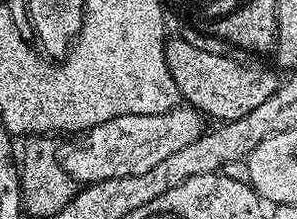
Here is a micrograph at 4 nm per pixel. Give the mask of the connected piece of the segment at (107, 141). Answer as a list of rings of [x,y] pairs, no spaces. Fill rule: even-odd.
[[[178,107],[166,113],[160,113],[159,115],[119,115],[119,119],[107,119],[107,123],[99,123],[95,127],[84,130],[84,132],[78,136],[81,137],[78,141],[69,141],[66,145],[62,144],[59,149],[59,160],[64,169],[73,176],[74,181],[80,183],[82,186],[94,185],[107,179],[119,179],[123,175],[144,175],[146,171],[151,171],[151,167],[155,167],[162,159],[167,159],[174,151],[179,151],[182,147],[188,147],[190,143],[195,143],[195,139],[199,139],[201,134],[206,132],[207,125],[204,125],[204,123],[206,124],[202,114],[198,113],[197,110],[192,107]]]

